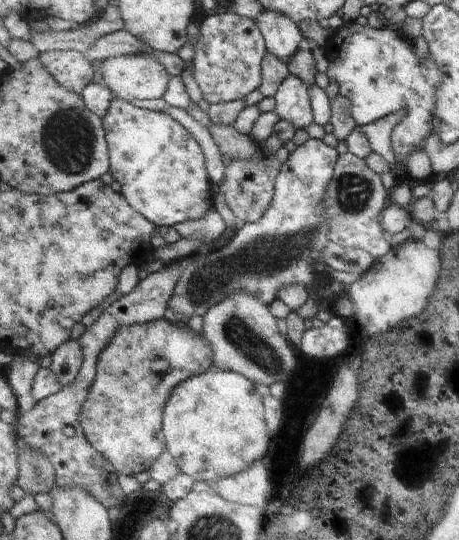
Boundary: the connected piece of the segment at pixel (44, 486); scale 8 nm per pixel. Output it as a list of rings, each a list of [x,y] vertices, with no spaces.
[[[37,451],[19,453],[19,480],[17,486],[30,494],[49,493],[58,484],[54,465],[46,454]]]

